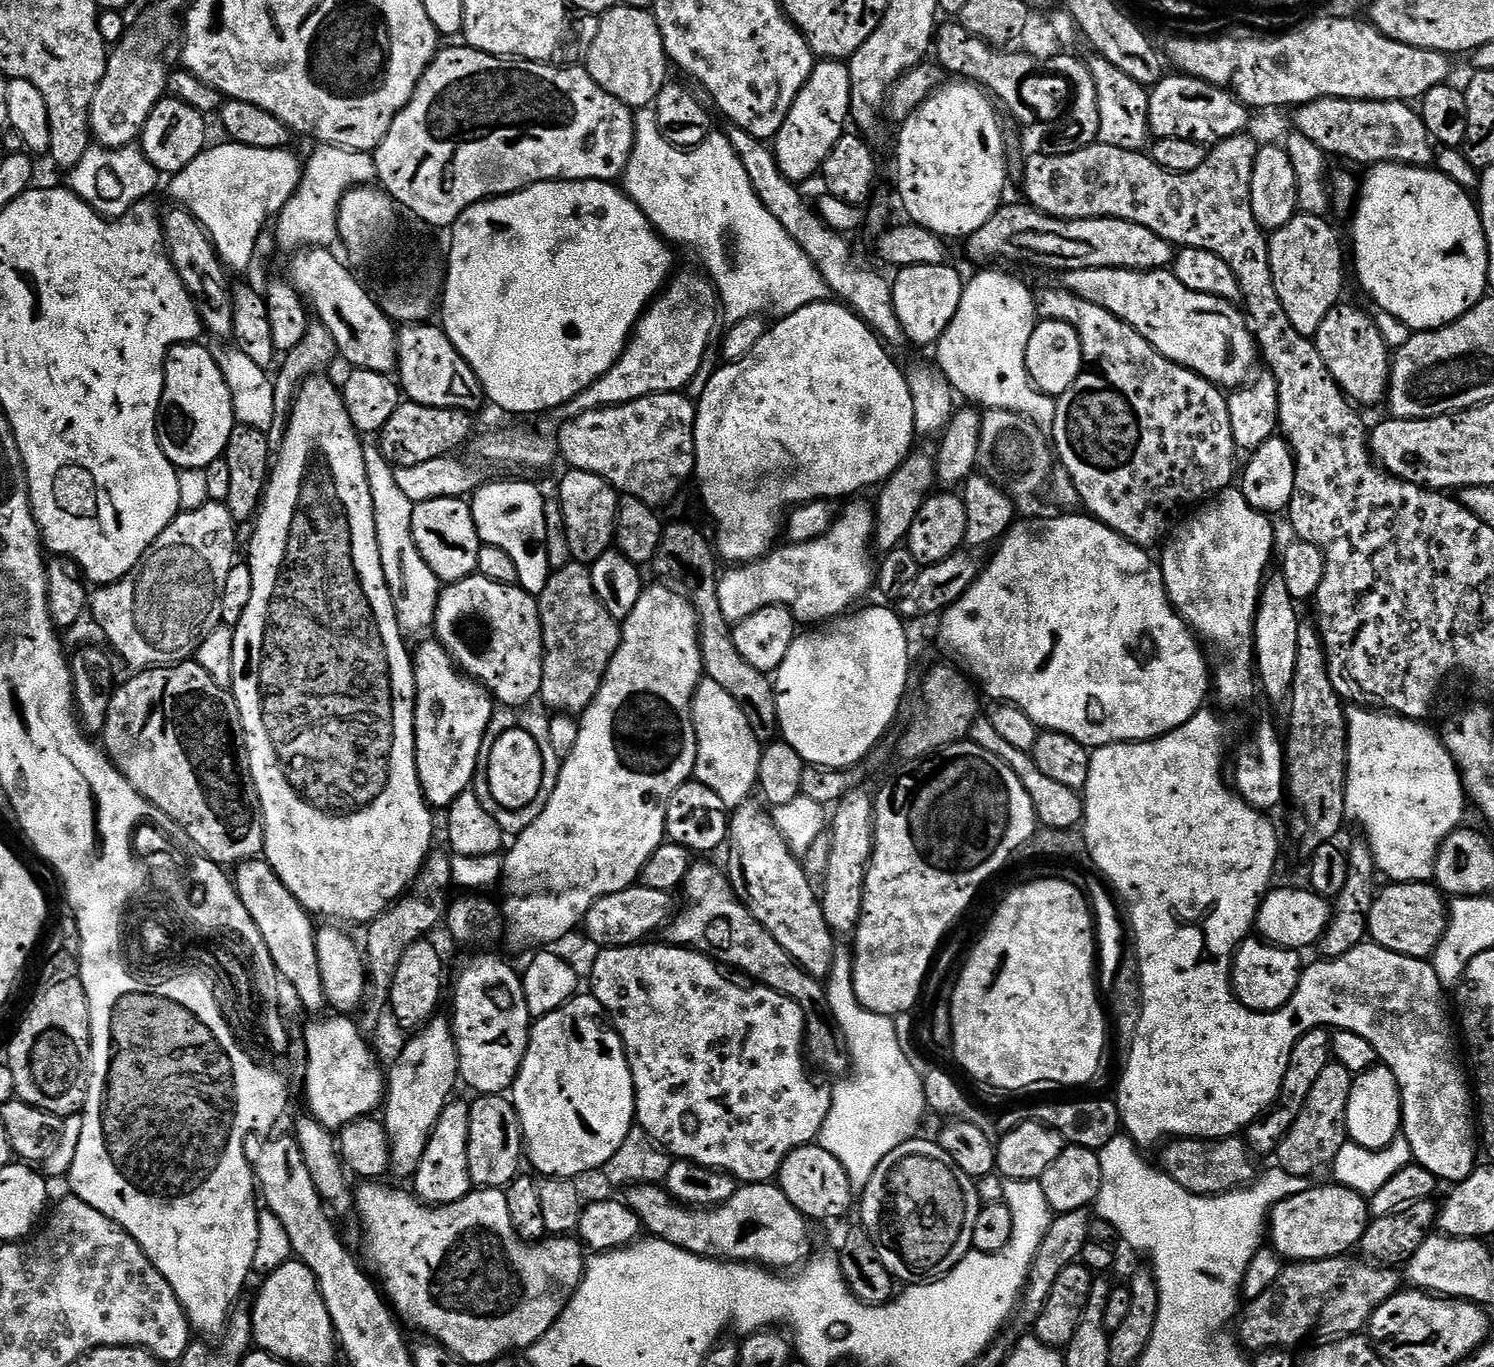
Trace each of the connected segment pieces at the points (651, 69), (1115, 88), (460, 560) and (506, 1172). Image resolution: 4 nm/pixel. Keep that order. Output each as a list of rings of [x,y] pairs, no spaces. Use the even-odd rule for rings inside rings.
[[[617,6],[603,13],[598,23],[586,61],[590,78],[628,108],[639,110],[655,105],[662,86],[670,80],[670,61],[655,15],[646,8]]]
[[[1093,55],[1087,61],[1092,71],[1094,86],[1098,90],[1098,141],[1106,146],[1118,146],[1118,150],[1141,151],[1149,143],[1148,93],[1143,84],[1134,82],[1127,74],[1122,74],[1118,66],[1110,66],[1106,58]],[[1092,59],[1092,60],[1091,60]],[[1148,140],[1148,141],[1147,141]]]
[[[447,496],[415,505],[412,510],[412,529],[418,554],[426,558],[426,566],[445,585],[464,580],[476,572],[481,550],[480,535],[474,526],[472,506],[467,499]]]
[[[505,1095],[475,1097],[471,1101],[470,1142],[467,1157],[470,1161],[470,1178],[476,1188],[505,1188],[519,1175],[522,1164],[523,1136],[516,1108]]]

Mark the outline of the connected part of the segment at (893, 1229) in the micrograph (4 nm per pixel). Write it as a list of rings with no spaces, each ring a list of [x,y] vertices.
[[[920,1139],[907,1140],[902,1146],[890,1150],[890,1154],[878,1162],[878,1170],[874,1170],[870,1182],[862,1190],[861,1196],[864,1197],[858,1200],[859,1223],[874,1242],[882,1266],[886,1266],[893,1281],[900,1283],[901,1280],[904,1286],[941,1280],[951,1268],[962,1262],[967,1252],[973,1251],[974,1218],[978,1218],[982,1207],[977,1181],[962,1174],[935,1139]]]

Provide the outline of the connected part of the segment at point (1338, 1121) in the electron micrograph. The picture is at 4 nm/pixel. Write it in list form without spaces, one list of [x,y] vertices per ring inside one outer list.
[[[1330,1062],[1322,1074],[1318,1074],[1318,1082],[1310,1090],[1302,1110],[1296,1121],[1284,1135],[1280,1147],[1276,1149],[1275,1159],[1280,1159],[1280,1168],[1292,1176],[1312,1176],[1319,1168],[1335,1165],[1338,1150],[1348,1140],[1348,1123],[1346,1122],[1346,1106],[1350,1098],[1350,1090],[1354,1074],[1346,1070],[1346,1066]]]

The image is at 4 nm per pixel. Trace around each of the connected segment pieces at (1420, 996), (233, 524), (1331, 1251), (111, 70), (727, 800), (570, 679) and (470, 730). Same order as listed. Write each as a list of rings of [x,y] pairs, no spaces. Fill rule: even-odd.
[[[1371,942],[1359,944],[1357,948],[1350,950],[1350,954],[1346,954],[1337,960],[1320,958],[1317,961],[1317,964],[1312,964],[1309,968],[1307,965],[1300,974],[1298,1004],[1300,1000],[1300,1020],[1304,1023],[1303,1027],[1305,1031],[1308,1032],[1315,1028],[1326,1028],[1329,1030],[1339,1030],[1341,1032],[1353,1032],[1362,1038],[1366,1038],[1366,1042],[1370,1042],[1370,1046],[1374,1046],[1379,1063],[1383,1067],[1390,1069],[1400,1087],[1402,1136],[1403,1139],[1410,1142],[1413,1161],[1421,1164],[1426,1170],[1430,1170],[1430,1174],[1434,1174],[1437,1181],[1444,1182],[1444,1180],[1449,1180],[1449,1185],[1452,1186],[1462,1183],[1478,1167],[1478,1159],[1476,1160],[1476,1148],[1478,1152],[1478,1120],[1474,1115],[1474,1092],[1470,1087],[1470,1076],[1466,1071],[1466,1064],[1464,1068],[1459,1054],[1456,1053],[1456,1040],[1458,1044],[1458,1036],[1457,1033],[1456,1036],[1452,1033],[1452,1024],[1448,1021],[1447,1010],[1444,1009],[1445,993],[1440,987],[1438,974],[1433,970],[1431,963],[1428,960],[1419,960],[1418,958],[1403,956],[1397,952],[1390,951],[1389,948],[1383,948]]]
[[[209,502],[198,510],[181,511],[158,534],[158,538],[146,550],[146,554],[117,584],[97,587],[89,595],[87,611],[96,628],[108,639],[107,647],[117,657],[121,656],[132,670],[147,670],[171,666],[195,657],[198,646],[212,631],[221,627],[220,595],[226,586],[226,574],[237,563],[237,521],[233,520],[227,503]]]
[[[1329,1182],[1321,1188],[1308,1188],[1297,1196],[1288,1196],[1285,1200],[1277,1199],[1273,1203],[1268,1217],[1266,1232],[1272,1235],[1271,1247],[1275,1248],[1276,1255],[1288,1262],[1303,1262],[1305,1260],[1333,1260],[1335,1256],[1347,1257],[1348,1252],[1359,1245],[1362,1234],[1370,1223],[1368,1200],[1358,1193],[1344,1188],[1341,1184]]]
[[[128,34],[109,55],[106,74],[90,106],[90,122],[95,143],[102,148],[127,148],[135,145],[144,131],[146,118],[158,101],[165,99],[170,84],[170,68],[160,61],[156,40],[135,40]]]
[[[701,679],[692,699],[692,721],[696,735],[695,783],[710,786],[728,809],[735,810],[749,803],[751,792],[758,788],[758,766],[762,745],[754,738],[746,714],[738,707],[738,702],[718,686],[718,682]]]
[[[575,562],[555,569],[546,582],[546,590],[538,593],[544,673],[539,703],[553,708],[556,714],[580,714],[594,702],[604,681],[606,670],[620,645],[621,621],[615,620],[594,594],[592,570]]]
[[[435,638],[421,639],[412,656],[412,669],[416,679],[416,713],[414,730],[416,731],[416,769],[425,798],[433,809],[447,810],[453,802],[473,787],[472,767],[476,759],[481,759],[486,748],[484,735],[492,724],[494,701],[490,693],[470,676],[465,676],[455,664],[446,649]]]

